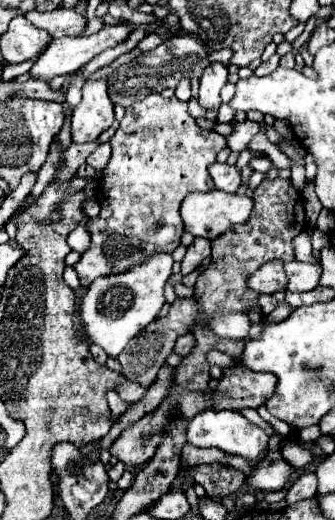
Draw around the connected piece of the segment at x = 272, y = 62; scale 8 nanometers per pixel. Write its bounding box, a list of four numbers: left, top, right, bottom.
[254,53,280,77]

